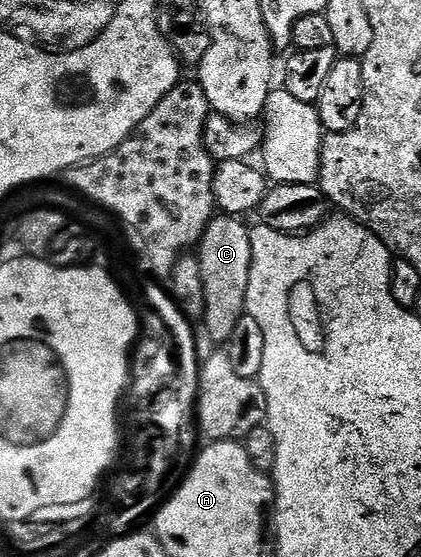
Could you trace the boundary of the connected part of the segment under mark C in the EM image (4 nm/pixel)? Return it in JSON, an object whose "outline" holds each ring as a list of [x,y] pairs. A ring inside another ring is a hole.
{"outline":[[[217,215],[209,222],[199,242],[203,275],[205,316],[203,324],[209,337],[218,343],[229,340],[235,323],[245,313],[247,283],[251,279],[251,229],[233,215]]]}

